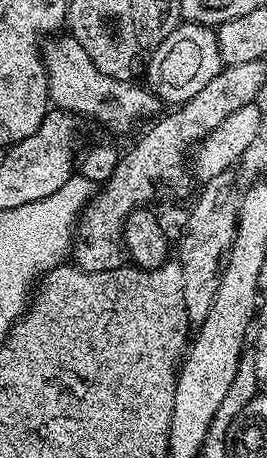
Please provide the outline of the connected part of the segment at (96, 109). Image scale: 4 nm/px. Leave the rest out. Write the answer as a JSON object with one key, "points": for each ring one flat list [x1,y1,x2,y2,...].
{"points":[[61,33,50,39,53,40,44,44,43,58,45,72,49,74,49,102,54,108,77,117,87,115,99,119,115,131,125,131,139,119,149,121,162,114,163,104,148,86,141,84,140,87,140,82,103,73,73,35]]}

